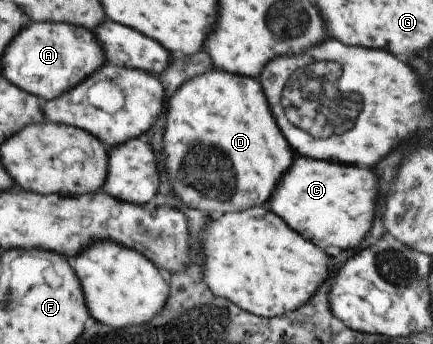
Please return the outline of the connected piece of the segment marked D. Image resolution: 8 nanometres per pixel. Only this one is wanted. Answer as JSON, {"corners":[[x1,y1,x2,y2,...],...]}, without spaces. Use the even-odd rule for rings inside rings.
{"corners":[[210,71,186,81,185,85,177,90,177,93,167,99,167,103,169,103,169,107,167,107,169,113,167,113,167,129,165,129,163,147,167,156,167,159,165,159,165,173,167,173,167,179,171,179,171,183,173,183,174,194,181,197,183,202,190,208,208,211,211,217,220,217,227,212,242,212,253,206,267,204,273,191,275,191,275,185,281,181,285,171,293,165,295,155,293,155,289,143,285,141,285,137,281,135,281,129,277,127,275,117,271,115,271,109,269,109,269,103,265,99,261,83,257,79,251,79,251,77,239,77,239,75,233,75,233,73,229,75,225,71]]}

